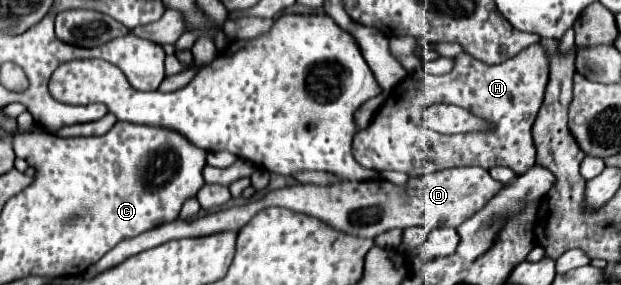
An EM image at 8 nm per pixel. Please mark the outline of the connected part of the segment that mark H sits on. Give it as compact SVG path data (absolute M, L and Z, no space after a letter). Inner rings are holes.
M541 43L523 49L519 55L501 65L483 65L467 53L453 59L455 65L447 75L429 75L425 71L411 73L391 91L367 129L353 137L351 153L359 165L373 171L401 171L409 177L435 173L449 167L477 165L491 169L495 165L509 165L515 175L527 173L535 165L535 145L531 127L543 103L549 81L549 57ZM435 103L451 103L481 113L483 119L493 121L495 129L485 135L441 135L427 129L421 121L421 109Z

